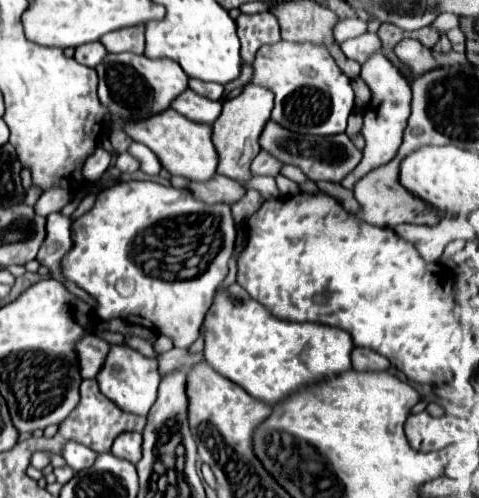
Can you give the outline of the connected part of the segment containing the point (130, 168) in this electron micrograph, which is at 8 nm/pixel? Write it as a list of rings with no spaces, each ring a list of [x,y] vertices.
[[[129,152],[119,154],[119,156],[117,156],[115,166],[122,173],[135,172],[135,170],[139,170],[139,162],[137,162]]]

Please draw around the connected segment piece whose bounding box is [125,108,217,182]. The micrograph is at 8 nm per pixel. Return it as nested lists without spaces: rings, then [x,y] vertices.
[[[167,108],[165,112],[151,116],[151,120],[141,120],[141,124],[125,124],[125,134],[149,146],[161,160],[163,168],[169,170],[169,174],[173,176],[175,174],[187,176],[189,180],[197,180],[197,182],[203,182],[215,176],[217,152],[211,142],[211,126],[185,120],[185,116],[181,116],[173,108]]]

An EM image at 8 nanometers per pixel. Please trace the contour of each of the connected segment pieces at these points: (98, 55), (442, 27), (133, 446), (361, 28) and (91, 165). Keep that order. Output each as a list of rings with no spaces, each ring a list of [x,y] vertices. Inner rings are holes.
[[[93,42],[93,44],[81,44],[75,48],[75,60],[83,66],[91,66],[95,68],[103,58],[105,58],[107,50],[101,42]]]
[[[451,13],[439,14],[432,23],[432,27],[438,31],[440,36],[457,26],[459,26],[459,17]]]
[[[123,432],[121,436],[115,438],[111,452],[113,452],[113,456],[121,456],[123,460],[137,464],[137,460],[141,458],[141,434]]]
[[[345,18],[345,20],[339,20],[339,24],[335,26],[333,34],[335,34],[335,40],[337,42],[345,42],[349,38],[357,38],[361,34],[367,32],[367,22],[359,20],[359,18]]]
[[[97,148],[83,166],[83,175],[90,182],[98,181],[111,164],[111,154],[103,148]]]

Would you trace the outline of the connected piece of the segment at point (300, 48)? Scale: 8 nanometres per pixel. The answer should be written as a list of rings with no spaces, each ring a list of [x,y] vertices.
[[[285,40],[271,46],[261,46],[253,62],[251,84],[273,90],[275,108],[271,118],[283,128],[315,136],[345,132],[347,118],[353,110],[353,88],[349,78],[339,70],[323,46],[291,44]]]

